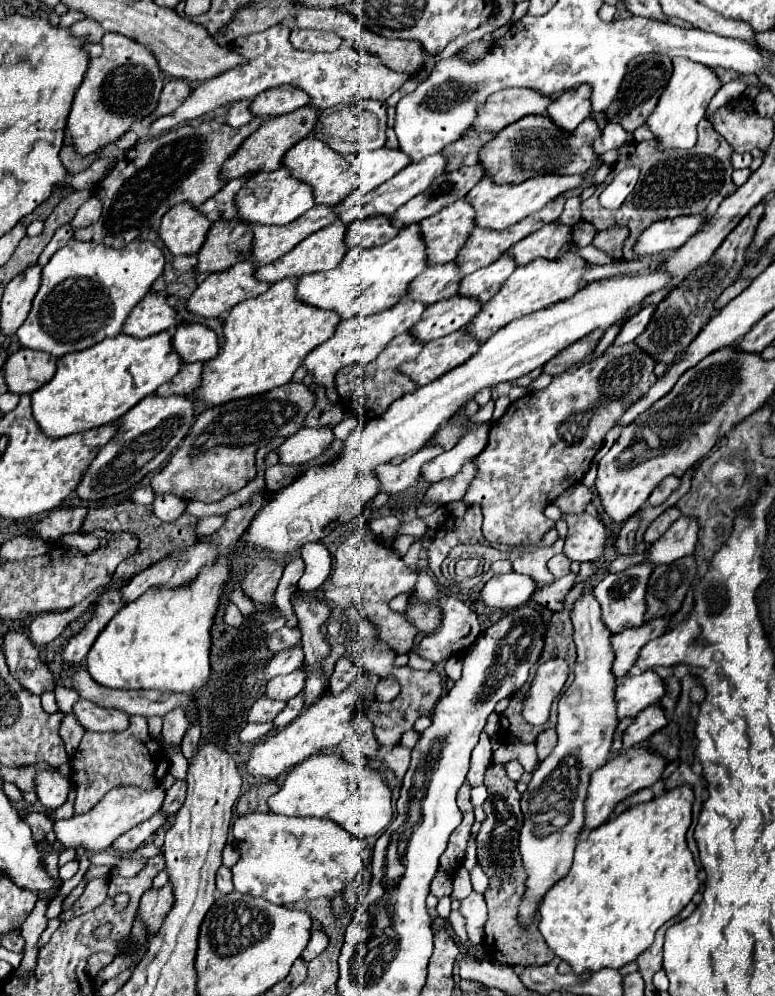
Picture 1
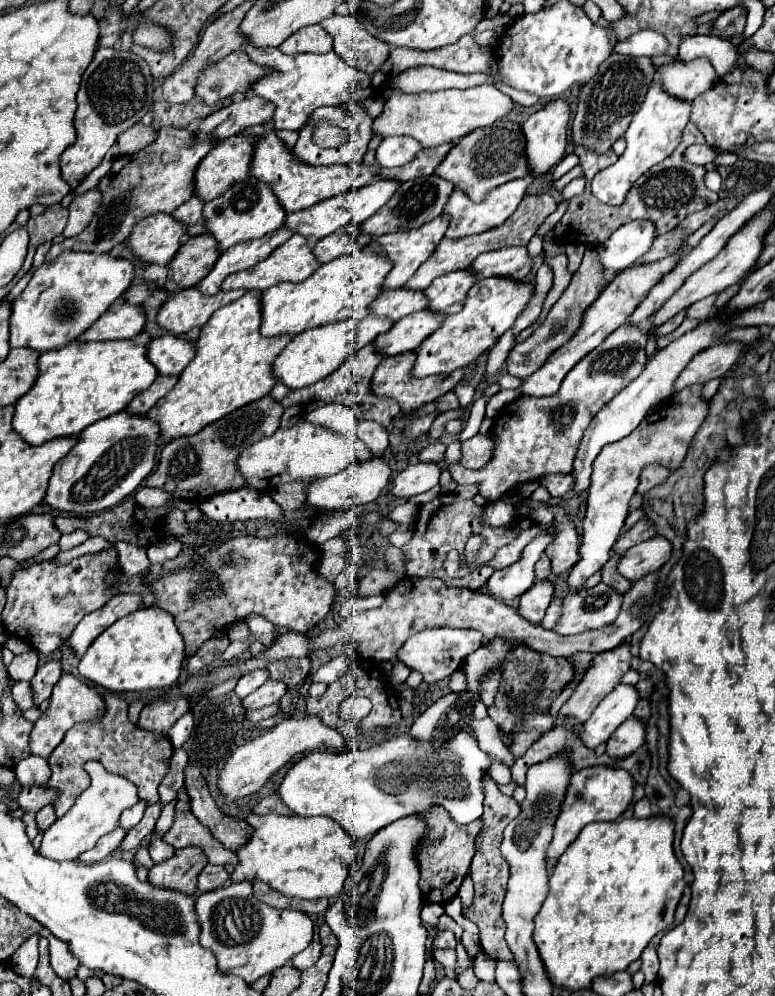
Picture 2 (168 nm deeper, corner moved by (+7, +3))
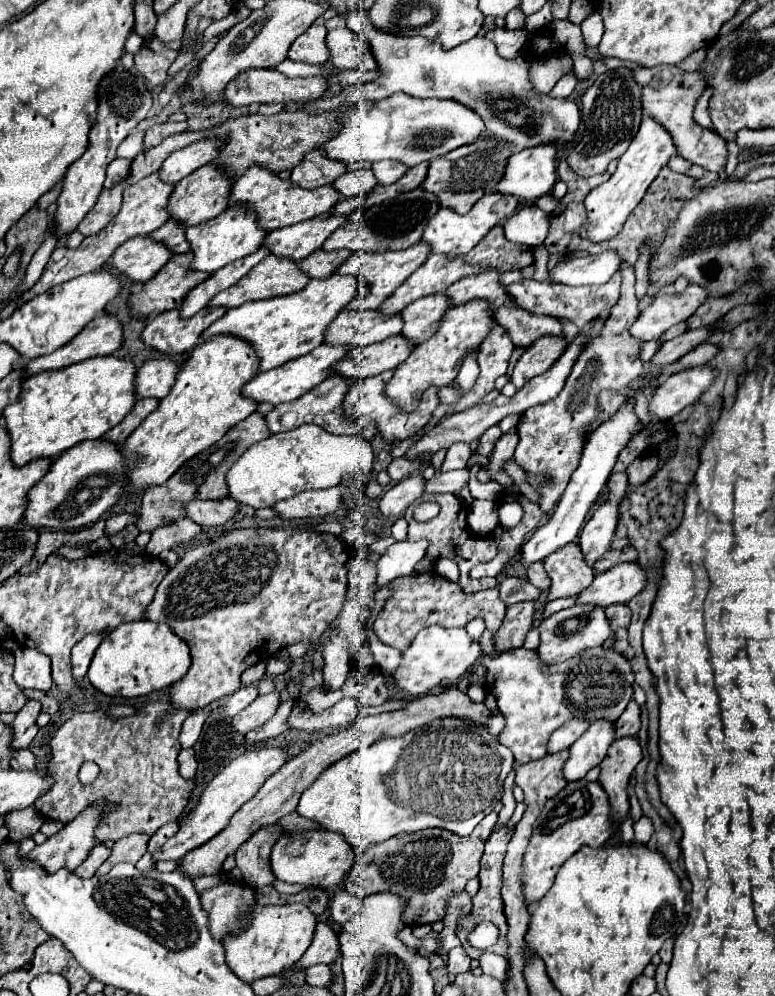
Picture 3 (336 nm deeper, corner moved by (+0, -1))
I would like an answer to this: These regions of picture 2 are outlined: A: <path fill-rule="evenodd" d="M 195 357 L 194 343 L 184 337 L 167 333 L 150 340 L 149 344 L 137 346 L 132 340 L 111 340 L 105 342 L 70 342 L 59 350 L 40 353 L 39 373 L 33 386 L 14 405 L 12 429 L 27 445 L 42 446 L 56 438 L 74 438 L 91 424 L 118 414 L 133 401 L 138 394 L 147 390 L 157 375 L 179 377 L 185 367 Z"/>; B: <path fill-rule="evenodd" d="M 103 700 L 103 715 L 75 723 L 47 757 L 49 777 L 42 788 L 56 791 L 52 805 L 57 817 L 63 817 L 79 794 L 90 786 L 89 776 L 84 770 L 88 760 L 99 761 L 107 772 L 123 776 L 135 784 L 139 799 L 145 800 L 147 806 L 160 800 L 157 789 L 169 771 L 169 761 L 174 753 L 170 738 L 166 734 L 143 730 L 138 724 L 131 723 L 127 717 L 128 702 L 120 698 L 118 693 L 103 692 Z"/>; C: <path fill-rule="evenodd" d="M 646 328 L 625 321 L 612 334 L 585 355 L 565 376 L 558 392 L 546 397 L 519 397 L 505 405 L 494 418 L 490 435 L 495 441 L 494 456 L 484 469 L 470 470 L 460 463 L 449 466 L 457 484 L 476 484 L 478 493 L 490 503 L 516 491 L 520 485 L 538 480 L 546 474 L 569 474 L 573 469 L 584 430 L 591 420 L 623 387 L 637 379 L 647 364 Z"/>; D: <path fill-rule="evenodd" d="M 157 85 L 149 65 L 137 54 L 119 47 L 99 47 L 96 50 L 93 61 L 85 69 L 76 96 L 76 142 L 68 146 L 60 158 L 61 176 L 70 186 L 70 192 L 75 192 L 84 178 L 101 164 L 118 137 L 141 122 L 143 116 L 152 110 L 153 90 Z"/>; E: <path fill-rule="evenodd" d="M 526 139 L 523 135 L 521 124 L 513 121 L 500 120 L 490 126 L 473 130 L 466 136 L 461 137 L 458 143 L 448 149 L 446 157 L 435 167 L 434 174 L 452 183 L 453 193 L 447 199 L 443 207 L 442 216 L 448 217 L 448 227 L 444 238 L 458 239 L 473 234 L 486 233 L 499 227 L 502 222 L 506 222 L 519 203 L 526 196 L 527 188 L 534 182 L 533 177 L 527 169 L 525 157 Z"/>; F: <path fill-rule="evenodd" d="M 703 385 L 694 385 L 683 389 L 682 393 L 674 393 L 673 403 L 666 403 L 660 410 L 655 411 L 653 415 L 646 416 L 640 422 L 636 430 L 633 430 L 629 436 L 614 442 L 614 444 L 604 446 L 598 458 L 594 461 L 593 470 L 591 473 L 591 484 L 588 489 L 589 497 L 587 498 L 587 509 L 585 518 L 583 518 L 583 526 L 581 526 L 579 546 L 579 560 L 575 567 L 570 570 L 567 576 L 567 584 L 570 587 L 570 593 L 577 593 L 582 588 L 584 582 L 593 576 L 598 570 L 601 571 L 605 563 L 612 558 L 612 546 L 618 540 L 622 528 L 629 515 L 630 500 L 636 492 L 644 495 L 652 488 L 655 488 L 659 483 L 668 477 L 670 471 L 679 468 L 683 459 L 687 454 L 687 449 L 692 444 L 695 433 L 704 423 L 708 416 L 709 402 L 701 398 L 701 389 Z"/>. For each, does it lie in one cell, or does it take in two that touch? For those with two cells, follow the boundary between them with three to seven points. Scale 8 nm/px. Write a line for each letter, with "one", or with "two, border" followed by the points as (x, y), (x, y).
A: two, border (146, 346), (146, 358), (158, 374)
B: one
C: one
D: one
E: two, border (529, 175), (516, 177), (496, 185), (478, 202), (472, 201), (460, 189), (454, 189)
F: two, border (670, 470), (660, 463), (654, 462), (645, 465), (639, 471), (636, 491)

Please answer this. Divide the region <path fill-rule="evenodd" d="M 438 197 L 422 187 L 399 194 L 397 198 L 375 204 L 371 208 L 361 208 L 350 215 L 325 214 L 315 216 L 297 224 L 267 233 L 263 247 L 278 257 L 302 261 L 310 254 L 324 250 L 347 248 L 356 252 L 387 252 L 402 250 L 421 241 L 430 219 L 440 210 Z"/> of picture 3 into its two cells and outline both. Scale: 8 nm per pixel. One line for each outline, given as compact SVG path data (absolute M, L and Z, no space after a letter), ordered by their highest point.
M422 187L399 194L397 198L375 204L371 208L361 208L348 215L347 222L336 229L330 238L326 239L322 249L340 250L347 248L356 252L387 252L402 250L421 241L422 235L429 225L430 219L440 210L438 197Z
M325 214L267 233L263 247L278 257L302 261L321 250L326 239L347 222L348 215Z

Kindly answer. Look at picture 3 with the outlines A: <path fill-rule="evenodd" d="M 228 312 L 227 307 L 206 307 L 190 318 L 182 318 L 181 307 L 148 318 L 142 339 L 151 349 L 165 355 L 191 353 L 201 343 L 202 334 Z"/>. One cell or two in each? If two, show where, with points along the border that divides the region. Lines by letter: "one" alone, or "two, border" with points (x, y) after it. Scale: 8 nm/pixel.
A: one

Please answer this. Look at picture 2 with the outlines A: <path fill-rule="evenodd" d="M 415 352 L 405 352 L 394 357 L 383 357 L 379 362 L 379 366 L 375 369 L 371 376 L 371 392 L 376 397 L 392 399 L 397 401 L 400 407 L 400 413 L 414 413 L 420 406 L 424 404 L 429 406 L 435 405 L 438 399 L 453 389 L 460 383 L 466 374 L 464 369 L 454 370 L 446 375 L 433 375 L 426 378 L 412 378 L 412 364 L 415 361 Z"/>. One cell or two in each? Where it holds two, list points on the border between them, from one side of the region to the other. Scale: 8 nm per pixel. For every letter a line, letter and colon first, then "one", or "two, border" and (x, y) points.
A: one

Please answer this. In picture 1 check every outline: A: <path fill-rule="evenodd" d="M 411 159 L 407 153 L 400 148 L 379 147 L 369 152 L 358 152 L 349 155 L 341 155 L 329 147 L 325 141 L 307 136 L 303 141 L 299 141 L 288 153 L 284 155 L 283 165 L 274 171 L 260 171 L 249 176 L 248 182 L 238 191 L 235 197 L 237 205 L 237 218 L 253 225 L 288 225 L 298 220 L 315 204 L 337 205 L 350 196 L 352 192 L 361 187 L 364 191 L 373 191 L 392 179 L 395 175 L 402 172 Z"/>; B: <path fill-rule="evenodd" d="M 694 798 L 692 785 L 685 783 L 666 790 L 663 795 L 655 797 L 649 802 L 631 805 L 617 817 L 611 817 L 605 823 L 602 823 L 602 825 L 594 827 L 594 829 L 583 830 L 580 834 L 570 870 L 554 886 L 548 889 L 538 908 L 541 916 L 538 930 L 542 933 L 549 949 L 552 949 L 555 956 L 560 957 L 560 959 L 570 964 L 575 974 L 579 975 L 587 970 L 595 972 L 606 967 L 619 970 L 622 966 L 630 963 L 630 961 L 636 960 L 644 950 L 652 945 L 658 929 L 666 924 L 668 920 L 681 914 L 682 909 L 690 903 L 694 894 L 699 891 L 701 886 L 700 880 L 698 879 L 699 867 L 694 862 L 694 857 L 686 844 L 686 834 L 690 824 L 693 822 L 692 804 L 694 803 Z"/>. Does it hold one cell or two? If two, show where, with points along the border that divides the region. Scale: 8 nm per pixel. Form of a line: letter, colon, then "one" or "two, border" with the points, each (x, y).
A: two, border (283, 163), (296, 177), (305, 181), (310, 186), (315, 203)
B: one

